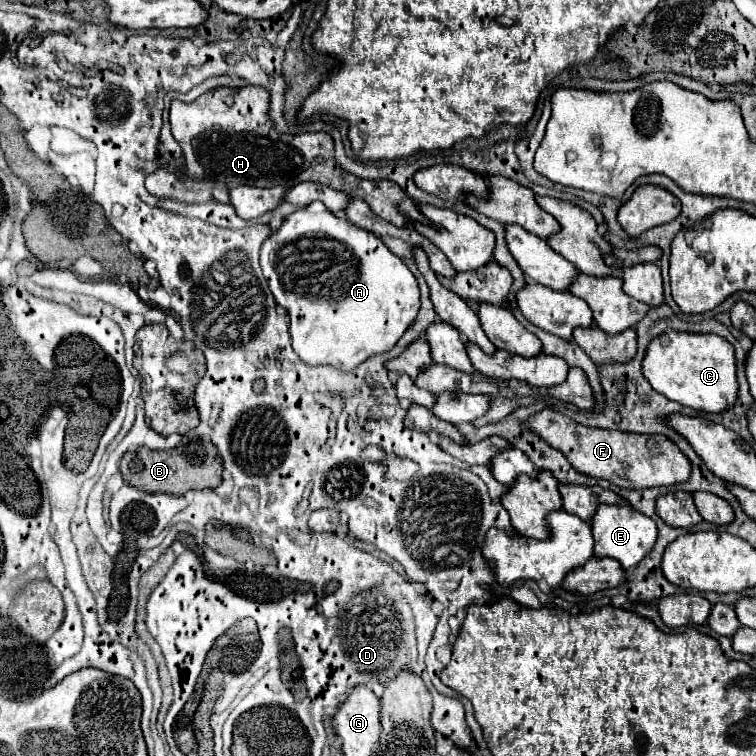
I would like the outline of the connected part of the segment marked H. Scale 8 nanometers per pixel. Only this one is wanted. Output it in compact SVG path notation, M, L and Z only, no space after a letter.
M221 87L201 95L193 103L171 103L171 131L183 149L187 173L195 181L223 181L229 187L295 187L303 181L329 185L351 197L361 197L375 215L397 227L411 221L429 223L417 203L387 179L363 181L343 171L333 157L333 139L327 133L303 133L297 137L273 131L269 121L269 95L261 87Z

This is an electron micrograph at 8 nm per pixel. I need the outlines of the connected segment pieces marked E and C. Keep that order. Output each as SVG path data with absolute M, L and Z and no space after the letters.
M605 505L591 519L593 537L595 537L595 555L597 557L613 557L621 563L623 569L635 567L645 555L649 555L657 541L657 525L647 515L631 509L631 507L615 507Z
M665 331L649 343L643 359L643 375L657 393L695 411L719 413L737 403L735 351L733 345L719 335Z

